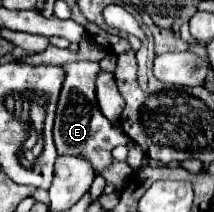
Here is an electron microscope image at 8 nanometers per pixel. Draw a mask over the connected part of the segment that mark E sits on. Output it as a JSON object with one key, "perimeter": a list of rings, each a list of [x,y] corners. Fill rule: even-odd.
{"perimeter":[[[69,62],[61,66],[65,72],[63,88],[57,102],[57,114],[55,114],[55,126],[53,126],[53,138],[57,146],[57,154],[77,154],[81,158],[87,158],[95,170],[95,174],[101,174],[111,166],[113,156],[111,150],[119,145],[127,145],[128,136],[124,136],[119,130],[113,130],[111,122],[103,118],[103,112],[99,110],[99,104],[95,102],[95,76],[99,72],[97,62]]]}

